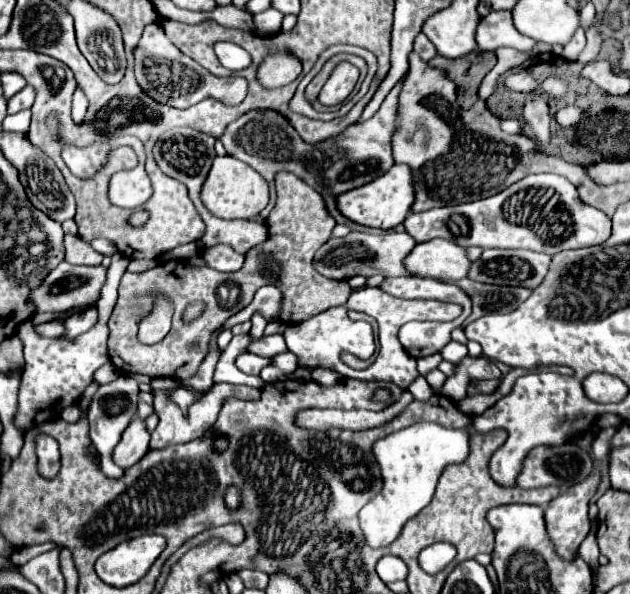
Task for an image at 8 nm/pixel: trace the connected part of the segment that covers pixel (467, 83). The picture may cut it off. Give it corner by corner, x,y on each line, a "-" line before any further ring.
473,51
467,57
459,57
455,61
447,57
433,57
429,61
431,67
441,69
453,83
457,83
457,103
461,109
471,109
477,101
477,89
483,77
493,69
497,63
495,53

